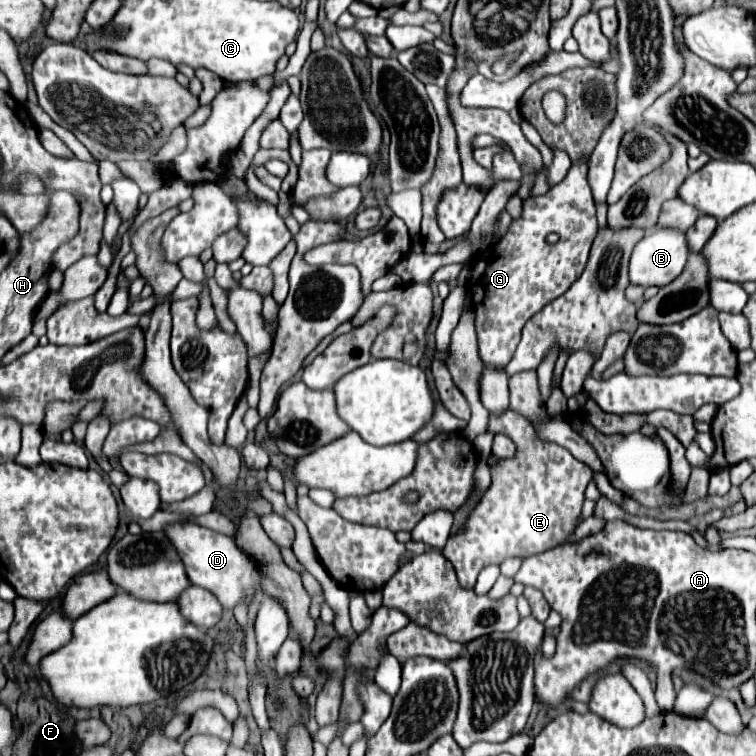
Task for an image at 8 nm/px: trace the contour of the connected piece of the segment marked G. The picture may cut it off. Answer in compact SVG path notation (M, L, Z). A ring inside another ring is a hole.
M588 161L572 165L568 175L546 195L528 197L522 205L522 215L512 219L506 235L486 251L474 255L466 291L474 311L478 355L484 365L500 365L500 369L504 369L520 343L524 323L546 303L566 293L582 275L590 245L598 233L596 207L592 191L588 189L586 169ZM552 231L560 235L556 245L546 243L546 235Z

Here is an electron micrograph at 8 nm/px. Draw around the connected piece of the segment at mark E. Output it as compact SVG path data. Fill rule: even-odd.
M507 409L500 416L490 416L488 431L490 432L513 432L513 438L520 438L520 447L516 457L506 459L504 463L496 465L492 469L492 485L480 499L480 503L474 507L470 517L464 523L464 529L450 535L446 549L442 551L444 557L454 565L458 581L462 581L462 587L474 587L478 573L494 563L500 565L508 557L530 557L538 555L542 551L548 551L560 543L564 543L574 529L580 523L582 503L584 503L584 491L588 481L592 479L594 471L588 469L586 463L572 457L564 447L540 441L536 437L536 431L532 423L528 422L521 415Z

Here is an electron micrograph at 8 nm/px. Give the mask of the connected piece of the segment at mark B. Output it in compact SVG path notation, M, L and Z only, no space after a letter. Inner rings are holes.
M656 229L652 233L648 233L644 237L644 241L640 241L632 253L630 259L630 283L632 285L642 285L642 287L650 287L650 285L668 285L670 281L674 281L688 259L688 243L686 243L686 235L676 231L676 229Z

